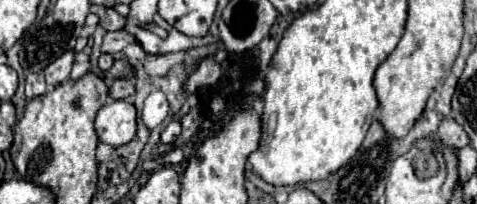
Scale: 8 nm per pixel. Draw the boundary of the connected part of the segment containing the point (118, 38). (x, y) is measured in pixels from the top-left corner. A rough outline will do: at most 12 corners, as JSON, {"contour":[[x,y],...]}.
{"contour":[[126,30],[108,32],[104,36],[102,52],[116,54],[128,44],[134,36]]}

